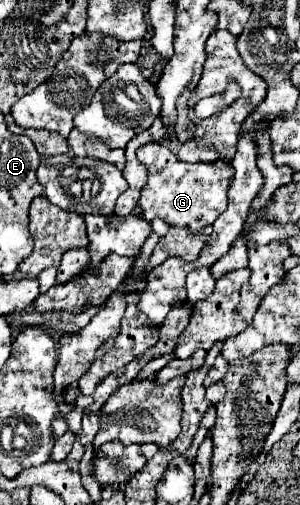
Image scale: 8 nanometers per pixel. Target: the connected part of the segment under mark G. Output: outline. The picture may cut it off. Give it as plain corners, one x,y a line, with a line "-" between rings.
150,142
142,148
138,148
138,154
150,154
146,160
152,162
148,166
148,182
142,188
142,194
138,201
138,206
144,210
146,220
162,218
170,226
180,226
180,228
190,228
190,230
200,230
204,226
210,226
226,208
228,204
228,186
232,182
232,166
226,162
214,162
214,164
188,164
176,160
176,154
164,144

